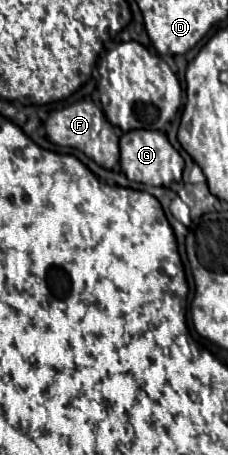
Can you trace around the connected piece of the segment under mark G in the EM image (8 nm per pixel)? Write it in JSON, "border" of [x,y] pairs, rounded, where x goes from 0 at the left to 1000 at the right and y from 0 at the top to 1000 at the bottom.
{"border":[[[601,284],[531,301],[531,371],[566,398],[680,407],[680,411],[741,411],[750,402],[794,398],[803,349],[715,292]]]}

